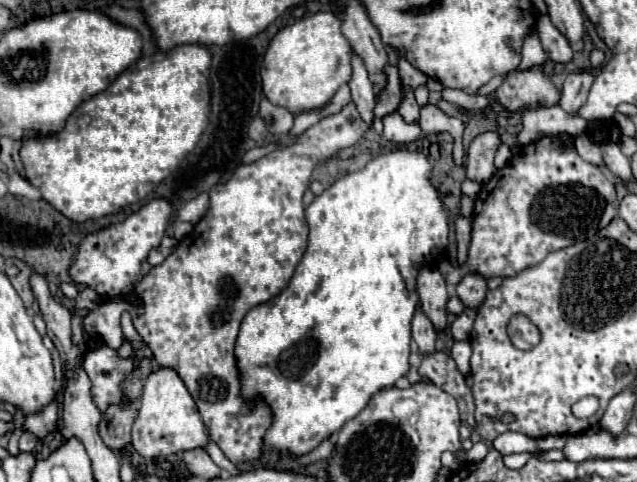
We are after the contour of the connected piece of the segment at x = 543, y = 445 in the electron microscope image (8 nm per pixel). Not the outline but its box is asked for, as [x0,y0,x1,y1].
[537,435,566,451]

